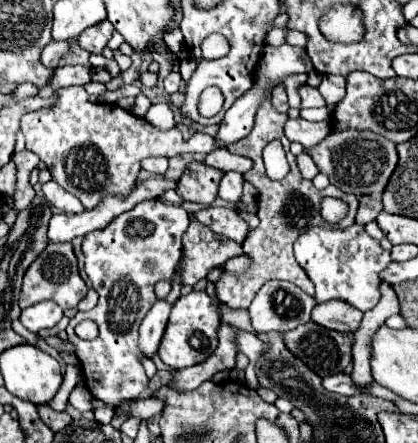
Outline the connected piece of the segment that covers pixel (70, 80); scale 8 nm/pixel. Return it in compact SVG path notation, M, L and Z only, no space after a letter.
M63 66L63 68L55 70L55 78L51 80L51 84L47 84L45 88L39 90L39 96L41 98L49 98L59 88L85 86L87 82L91 82L91 68L85 68L85 66Z

